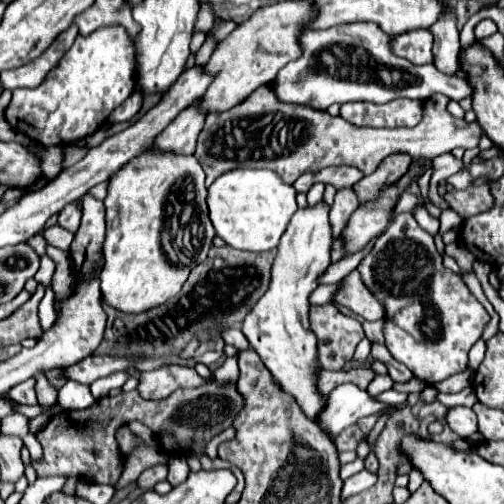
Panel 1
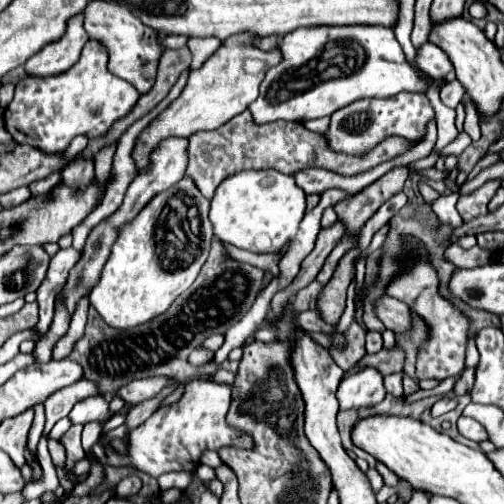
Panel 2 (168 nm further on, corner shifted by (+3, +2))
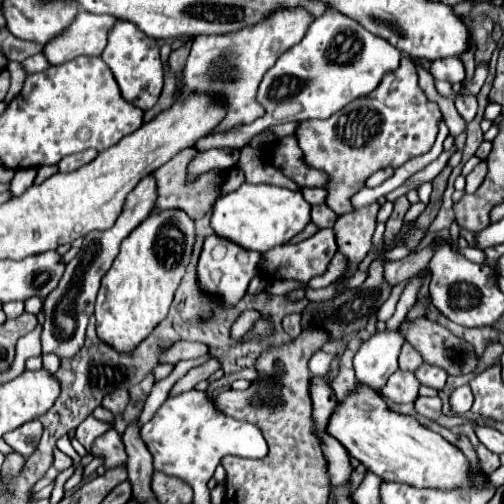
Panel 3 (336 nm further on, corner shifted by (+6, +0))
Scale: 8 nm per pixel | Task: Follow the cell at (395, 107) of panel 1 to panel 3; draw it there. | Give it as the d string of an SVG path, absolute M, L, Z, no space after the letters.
M402 57L400 67L396 71L384 75L384 79L380 81L380 87L376 87L376 91L372 91L372 95L354 99L352 103L348 103L348 107L342 107L336 115L332 115L324 121L308 119L304 123L298 123L296 139L298 139L300 149L304 151L304 163L308 163L314 169L324 171L328 175L328 183L324 185L328 195L326 195L324 203L334 213L346 215L346 213L354 211L350 197L364 187L364 181L372 173L376 173L378 169L384 169L384 167L396 169L402 163L430 151L430 147L436 139L436 133L438 133L440 117L442 117L440 107L434 101L430 101L418 85L418 73L416 73L414 63L408 57Z

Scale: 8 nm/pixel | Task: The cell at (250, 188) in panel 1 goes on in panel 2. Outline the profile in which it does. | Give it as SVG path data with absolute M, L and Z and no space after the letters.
M251 169L225 177L219 183L211 199L209 219L213 223L215 237L219 237L223 243L231 243L251 253L277 253L295 235L303 213L305 193L297 187L291 175L275 169Z

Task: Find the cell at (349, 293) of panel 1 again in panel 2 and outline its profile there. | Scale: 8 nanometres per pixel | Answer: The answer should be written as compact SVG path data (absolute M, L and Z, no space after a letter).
M383 295L375 301L375 315L383 321L383 325L387 329L391 329L395 333L407 331L409 323L411 323L409 307L393 297L387 297L387 295Z

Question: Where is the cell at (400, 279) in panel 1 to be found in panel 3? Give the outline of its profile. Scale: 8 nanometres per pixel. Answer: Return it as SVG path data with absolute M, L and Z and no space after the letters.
M422 363L414 373L416 373L416 377L422 385L434 387L438 391L446 385L446 377L448 377L440 367L434 367L434 365L428 365L428 363Z

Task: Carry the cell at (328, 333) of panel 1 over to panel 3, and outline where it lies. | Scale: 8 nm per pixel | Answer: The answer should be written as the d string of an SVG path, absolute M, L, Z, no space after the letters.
M290 313L282 319L282 329L290 335L290 337L298 337L300 335L300 315L298 313Z

